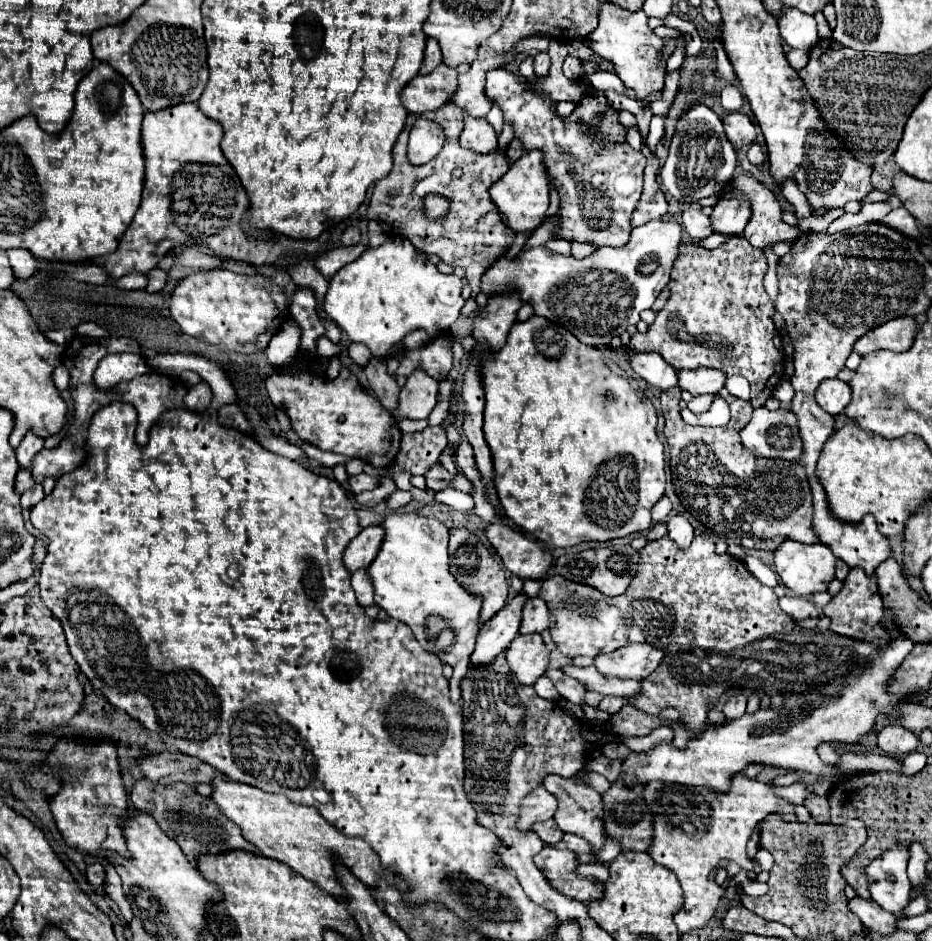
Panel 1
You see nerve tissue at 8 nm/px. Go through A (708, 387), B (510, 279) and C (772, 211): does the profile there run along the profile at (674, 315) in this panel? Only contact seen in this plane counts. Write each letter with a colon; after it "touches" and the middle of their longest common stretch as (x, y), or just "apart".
A: touches (705, 367)
B: touches (672, 264)
C: touches (750, 243)

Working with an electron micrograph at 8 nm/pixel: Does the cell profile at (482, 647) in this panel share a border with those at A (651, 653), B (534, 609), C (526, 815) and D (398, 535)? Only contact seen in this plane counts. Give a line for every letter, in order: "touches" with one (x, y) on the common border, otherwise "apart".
A: apart
B: touches (521, 615)
C: apart
D: touches (474, 645)

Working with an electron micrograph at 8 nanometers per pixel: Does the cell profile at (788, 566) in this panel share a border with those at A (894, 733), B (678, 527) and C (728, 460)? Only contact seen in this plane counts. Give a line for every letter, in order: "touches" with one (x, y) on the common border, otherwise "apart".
A: apart
B: apart
C: touches (800, 541)

